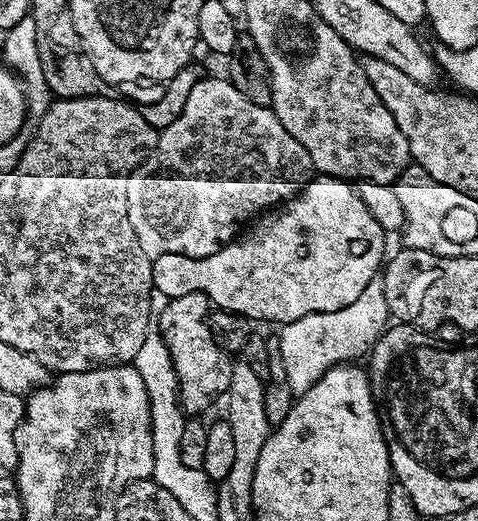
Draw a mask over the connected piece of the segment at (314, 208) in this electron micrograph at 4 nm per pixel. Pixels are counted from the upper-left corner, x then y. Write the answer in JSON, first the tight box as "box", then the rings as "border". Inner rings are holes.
{"box":[152,176,385,324],"border":[[[330,176],[312,177],[282,209],[264,213],[260,220],[211,256],[197,258],[166,253],[152,259],[152,289],[167,300],[189,294],[204,294],[214,307],[244,316],[250,321],[286,324],[301,320],[301,316],[337,312],[353,304],[353,300],[357,300],[357,296],[361,296],[361,292],[365,292],[365,288],[376,281],[380,273],[385,258],[385,231],[381,224],[377,224],[377,220],[373,220],[373,214],[365,208],[350,181]]]}

